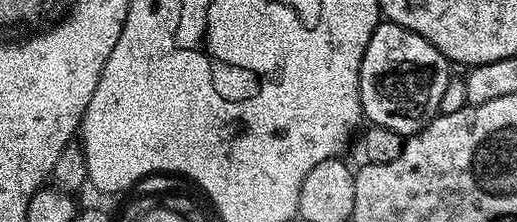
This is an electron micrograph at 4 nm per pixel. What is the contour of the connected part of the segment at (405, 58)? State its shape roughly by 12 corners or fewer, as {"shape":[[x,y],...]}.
{"shape":[[379,23],[360,62],[363,117],[417,132],[450,84],[428,38]]}

